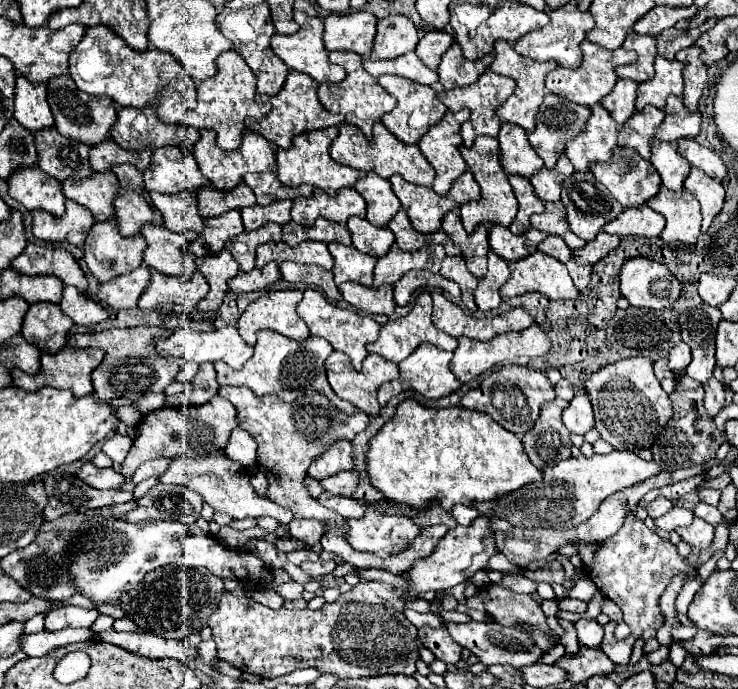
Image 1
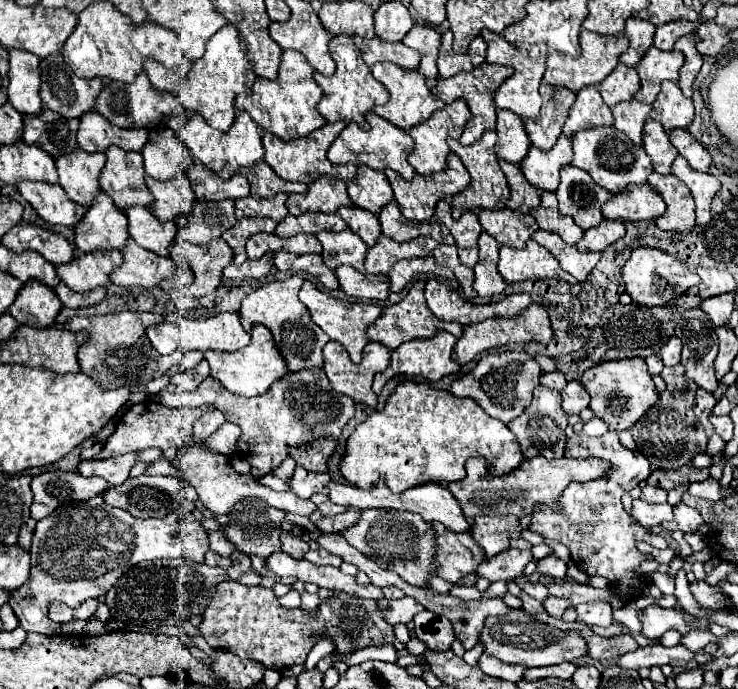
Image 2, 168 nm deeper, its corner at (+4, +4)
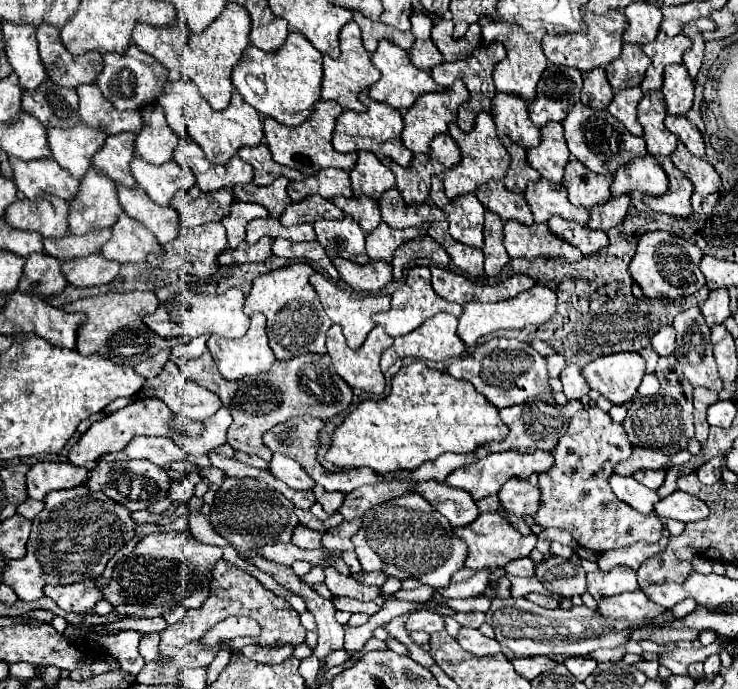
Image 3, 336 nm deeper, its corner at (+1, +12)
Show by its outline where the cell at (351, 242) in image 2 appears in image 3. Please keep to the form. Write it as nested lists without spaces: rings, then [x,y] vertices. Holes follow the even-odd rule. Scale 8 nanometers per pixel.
[[[345,216],[343,220],[317,220],[313,228],[317,232],[317,242],[323,244],[329,258],[345,258],[355,264],[369,262],[365,232],[351,216]]]

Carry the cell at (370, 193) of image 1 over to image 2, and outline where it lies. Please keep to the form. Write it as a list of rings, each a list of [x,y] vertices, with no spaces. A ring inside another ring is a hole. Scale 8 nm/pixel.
[[[358,166],[356,178],[346,186],[354,206],[360,206],[372,214],[378,214],[388,202],[394,200],[394,192],[388,184],[386,174],[368,166]]]

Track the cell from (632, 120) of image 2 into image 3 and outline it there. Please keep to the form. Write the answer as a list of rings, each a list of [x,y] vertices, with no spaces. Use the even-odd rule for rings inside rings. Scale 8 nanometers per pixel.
[[[639,86],[635,88],[627,88],[623,92],[615,92],[613,102],[609,106],[609,112],[625,124],[625,128],[635,134],[635,136],[643,136],[643,126],[637,120],[637,106],[643,98],[643,92]]]

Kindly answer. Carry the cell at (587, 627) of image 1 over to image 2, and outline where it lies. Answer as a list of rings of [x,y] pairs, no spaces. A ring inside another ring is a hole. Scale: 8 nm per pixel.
[[[606,600],[580,604],[580,606],[576,606],[576,610],[578,610],[578,622],[588,624],[588,626],[596,624],[596,626],[606,628],[606,626],[610,626],[614,622],[612,608],[610,608],[610,604]]]

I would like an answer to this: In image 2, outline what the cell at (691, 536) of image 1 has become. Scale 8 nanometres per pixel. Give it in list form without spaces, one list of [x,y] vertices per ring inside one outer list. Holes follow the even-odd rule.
[[[680,502],[680,504],[674,506],[674,518],[668,520],[668,522],[664,522],[662,528],[668,530],[668,532],[674,532],[674,530],[680,530],[680,532],[696,532],[700,524],[704,524],[700,512],[696,508],[686,506],[684,502]]]

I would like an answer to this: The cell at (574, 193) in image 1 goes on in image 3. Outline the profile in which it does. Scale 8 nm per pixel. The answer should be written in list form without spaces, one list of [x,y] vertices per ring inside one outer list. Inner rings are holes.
[[[571,158],[565,166],[563,186],[567,188],[569,200],[575,206],[583,206],[587,210],[591,210],[595,206],[603,206],[611,198],[611,194],[609,194],[611,182],[613,182],[613,176],[589,172],[575,158]]]

